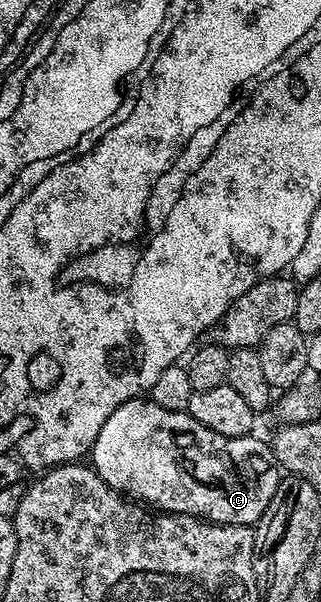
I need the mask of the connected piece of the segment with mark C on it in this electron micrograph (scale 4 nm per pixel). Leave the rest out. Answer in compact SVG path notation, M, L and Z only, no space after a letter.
M133 399L122 403L102 423L98 439L92 445L90 465L110 487L128 499L135 499L165 514L188 514L218 525L255 526L266 511L278 487L282 470L272 454L267 440L259 441L256 435L227 437L202 427L187 411L166 411L151 399Z

